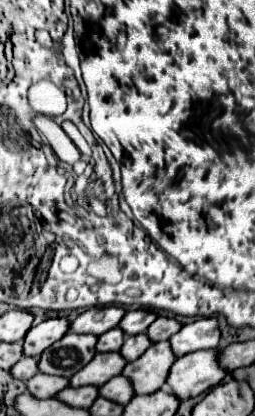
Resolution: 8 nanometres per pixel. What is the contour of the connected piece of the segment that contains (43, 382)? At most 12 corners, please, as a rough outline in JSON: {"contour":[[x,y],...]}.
{"contour":[[35,375],[29,393],[49,399],[69,387],[67,377]]}

